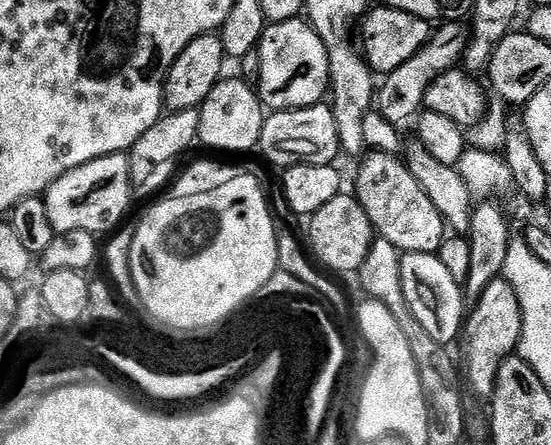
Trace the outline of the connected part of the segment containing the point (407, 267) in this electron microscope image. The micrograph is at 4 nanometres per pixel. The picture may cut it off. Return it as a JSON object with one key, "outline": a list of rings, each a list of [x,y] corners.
{"outline":[[[409,251],[401,254],[402,289],[406,293],[406,301],[410,305],[410,313],[418,317],[422,329],[434,337],[434,341],[452,345],[459,340],[466,318],[466,296],[461,284],[450,277],[446,265],[442,265],[439,254],[427,255]]]}

